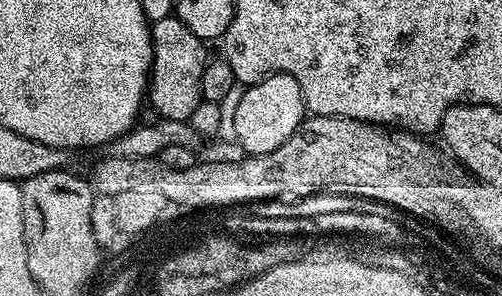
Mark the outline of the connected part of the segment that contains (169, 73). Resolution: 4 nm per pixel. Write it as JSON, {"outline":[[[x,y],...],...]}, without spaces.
{"outline":[[[177,17],[157,20],[150,23],[151,28],[151,73],[149,75],[149,106],[156,110],[159,118],[168,118],[178,122],[187,122],[195,114],[195,109],[201,106],[203,93],[201,92],[201,76],[209,61],[209,53],[204,39],[193,36],[185,24]]]}

